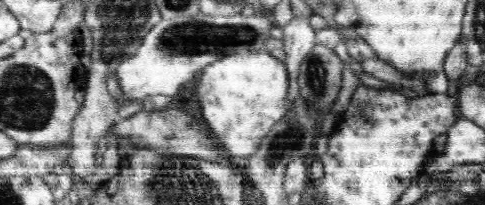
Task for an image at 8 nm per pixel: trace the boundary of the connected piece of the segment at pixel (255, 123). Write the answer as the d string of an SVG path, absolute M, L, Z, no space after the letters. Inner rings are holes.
M251 50L231 53L213 61L203 68L203 78L199 80L199 102L205 124L223 144L225 152L235 158L245 158L257 152L263 137L273 129L273 124L283 120L284 101L287 100L288 74L282 61L275 59L269 51Z

